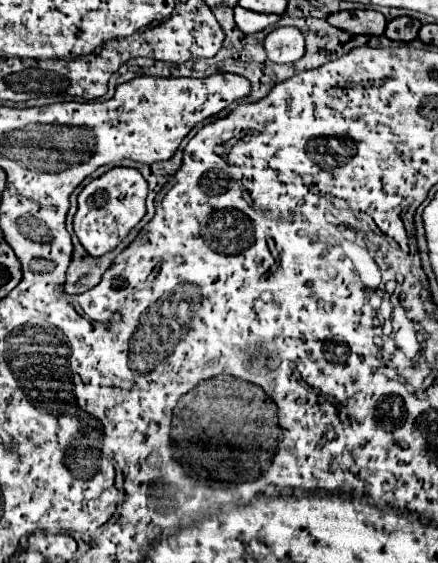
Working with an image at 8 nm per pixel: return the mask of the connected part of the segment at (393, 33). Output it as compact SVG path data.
M398 17L398 19L392 19L388 25L386 25L386 37L392 39L392 41L412 41L418 37L418 29L420 29L420 21L418 19L412 19L412 17Z

